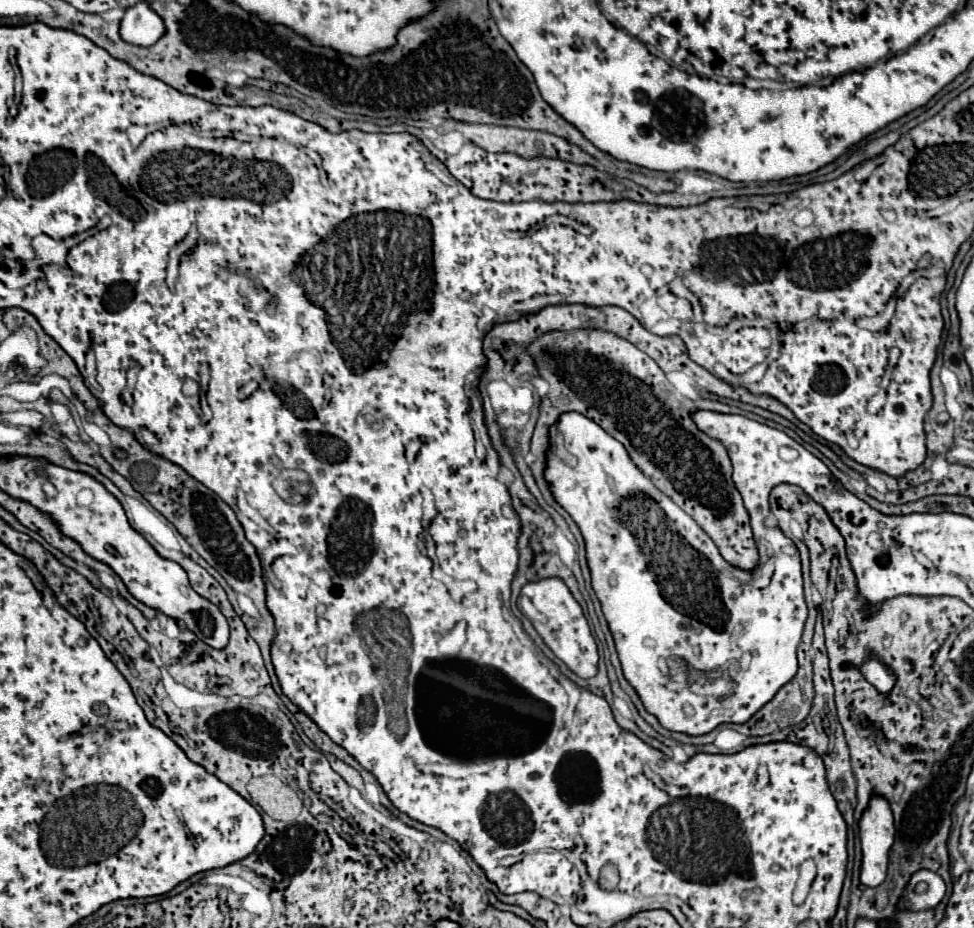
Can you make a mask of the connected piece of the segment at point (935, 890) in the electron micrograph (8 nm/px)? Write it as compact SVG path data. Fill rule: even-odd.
M919 870L913 874L909 886L907 886L907 902L909 910L931 910L937 908L937 904L945 896L945 882L939 874L931 870Z

